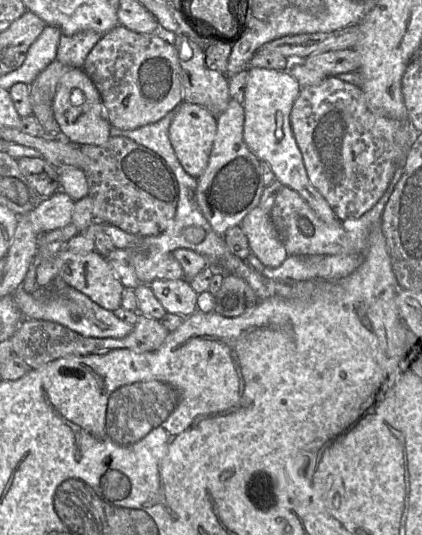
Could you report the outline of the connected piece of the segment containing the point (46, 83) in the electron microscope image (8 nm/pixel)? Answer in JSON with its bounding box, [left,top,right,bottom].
[29,60,70,140]

